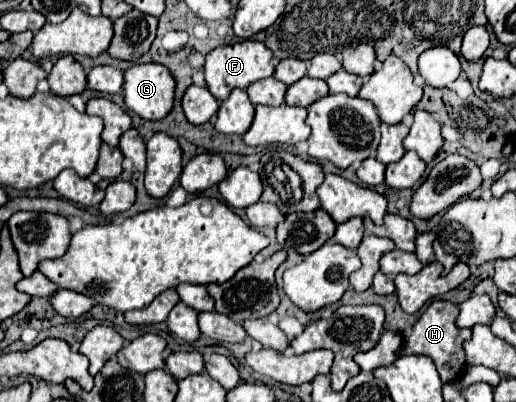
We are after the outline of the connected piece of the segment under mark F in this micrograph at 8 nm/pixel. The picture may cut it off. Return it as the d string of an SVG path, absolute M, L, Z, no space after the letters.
M246 39L246 41L234 43L234 45L216 47L212 53L206 55L206 65L204 65L206 87L218 101L224 101L234 87L248 89L248 85L252 85L254 81L266 79L272 73L274 73L272 51L262 41L254 41L254 39Z

